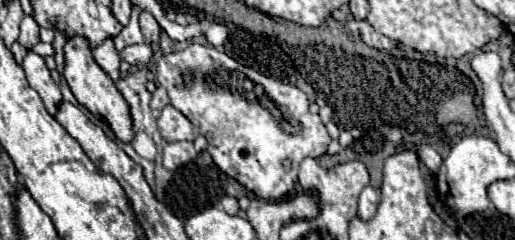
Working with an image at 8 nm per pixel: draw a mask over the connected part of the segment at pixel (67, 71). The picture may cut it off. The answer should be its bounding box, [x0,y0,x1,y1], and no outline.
[64,38,134,142]

